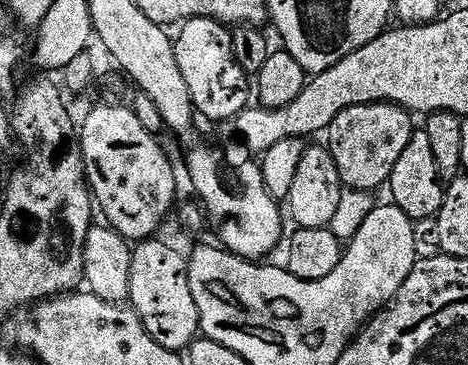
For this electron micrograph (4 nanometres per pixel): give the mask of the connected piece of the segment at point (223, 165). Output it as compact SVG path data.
M233 144L226 145L223 149L218 145L192 146L190 154L186 157L186 169L190 172L190 181L198 192L197 200L209 224L211 221L218 228L217 240L237 257L245 257L247 261L258 261L269 258L266 256L281 241L283 244L284 209L268 191L261 164L245 145Z

